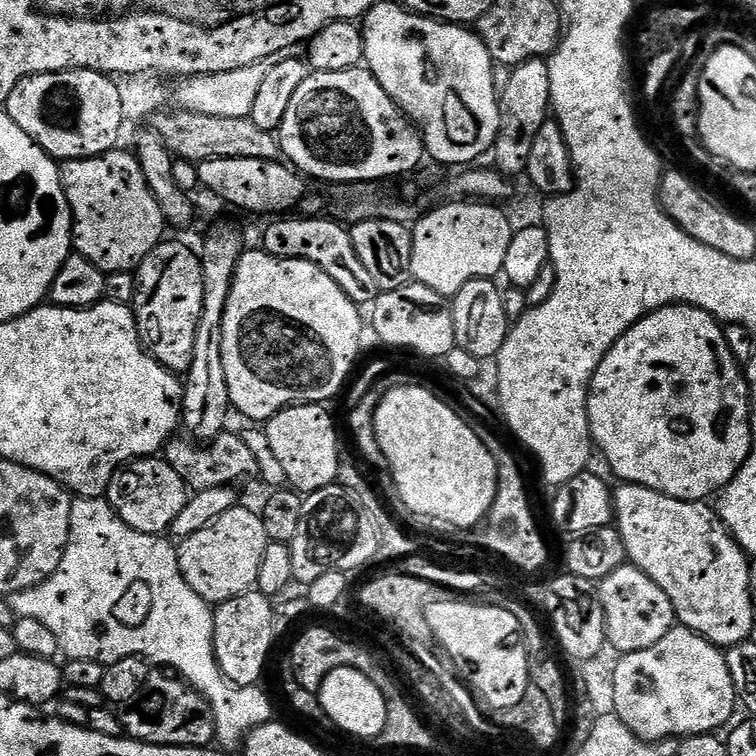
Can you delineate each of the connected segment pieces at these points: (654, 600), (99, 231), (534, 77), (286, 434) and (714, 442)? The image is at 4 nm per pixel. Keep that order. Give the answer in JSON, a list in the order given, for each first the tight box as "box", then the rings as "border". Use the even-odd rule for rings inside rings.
[{"box":[598,562,677,653],"border":[[[625,562],[621,568],[614,570],[614,574],[599,581],[598,595],[604,611],[608,644],[616,647],[617,653],[646,650],[662,642],[662,638],[666,638],[666,634],[677,627],[676,611],[670,598],[666,598],[662,589],[643,570],[635,568],[630,562]]]},{"box":[60,150,165,273],"border":[[[113,150],[101,156],[91,156],[81,160],[65,160],[60,164],[60,181],[68,199],[68,209],[72,211],[72,242],[75,251],[85,256],[104,273],[135,273],[140,263],[165,239],[164,215],[154,202],[154,194],[142,174],[142,166],[131,151]]]},{"box":[495,59,552,178],"border":[[[543,59],[528,60],[512,69],[507,89],[498,96],[500,101],[500,129],[496,135],[495,171],[503,172],[509,178],[526,173],[526,162],[534,147],[534,138],[542,130],[545,120],[550,116],[552,95],[550,94],[550,74]]]},{"box":[266,404,340,494],"border":[[[295,404],[266,424],[270,450],[282,466],[285,481],[301,494],[322,490],[337,483],[339,477],[340,444],[336,441],[336,424],[326,409],[318,404]]]},{"box":[588,304,754,501],"border":[[[668,304],[656,312],[644,316],[633,328],[626,330],[618,342],[602,358],[598,370],[593,374],[588,387],[588,421],[592,427],[592,439],[595,447],[604,451],[608,464],[621,477],[621,481],[629,484],[641,484],[655,492],[661,492],[672,496],[675,500],[707,501],[707,496],[715,497],[738,474],[738,470],[746,462],[750,450],[754,446],[752,440],[752,412],[748,409],[748,382],[745,369],[730,352],[730,346],[726,344],[724,329],[721,321],[712,317],[706,310],[695,308],[689,304]]]}]

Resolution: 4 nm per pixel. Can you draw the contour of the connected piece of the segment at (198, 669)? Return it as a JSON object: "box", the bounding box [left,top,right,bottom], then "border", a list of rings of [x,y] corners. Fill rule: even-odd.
{"box":[7,496,273,753],"border":[[[95,496],[73,499],[68,544],[64,547],[58,570],[54,570],[54,574],[50,574],[50,578],[46,578],[38,586],[7,597],[8,604],[16,617],[25,616],[42,622],[42,626],[46,626],[54,634],[54,638],[58,638],[60,652],[69,660],[90,658],[107,666],[127,656],[142,656],[153,665],[169,664],[173,668],[169,669],[177,677],[183,678],[191,684],[194,691],[206,698],[214,714],[215,743],[221,744],[228,752],[239,753],[243,749],[245,738],[255,728],[273,723],[272,700],[263,692],[263,687],[238,686],[222,674],[212,645],[213,605],[190,590],[186,578],[182,578],[180,573],[180,563],[176,557],[177,545],[171,539],[164,539],[168,538],[142,534],[126,526],[126,522],[122,522],[122,518],[118,518],[116,511],[108,505],[107,499]],[[147,600],[148,613],[144,620],[124,621],[124,607],[132,608],[136,603],[144,604]]]}

